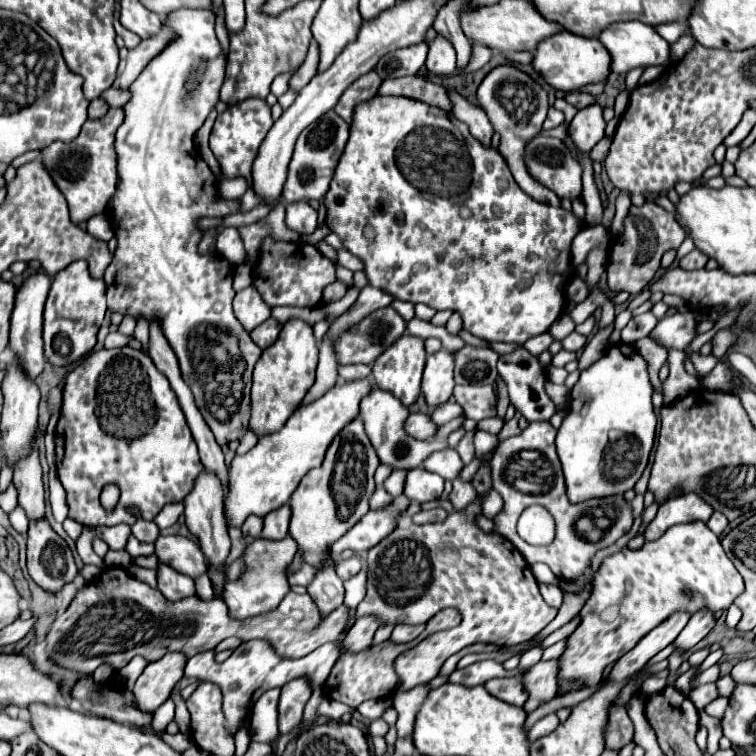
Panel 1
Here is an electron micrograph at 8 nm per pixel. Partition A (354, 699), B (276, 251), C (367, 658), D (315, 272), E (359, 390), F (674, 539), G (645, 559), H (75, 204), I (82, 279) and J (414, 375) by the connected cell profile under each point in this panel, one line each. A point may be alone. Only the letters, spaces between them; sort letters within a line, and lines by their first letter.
A C
B D
E
F G
H
I
J

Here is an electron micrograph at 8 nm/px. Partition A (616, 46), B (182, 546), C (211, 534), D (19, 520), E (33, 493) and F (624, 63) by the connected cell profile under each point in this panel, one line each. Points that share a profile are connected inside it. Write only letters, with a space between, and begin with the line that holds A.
A F
B
C
D
E

